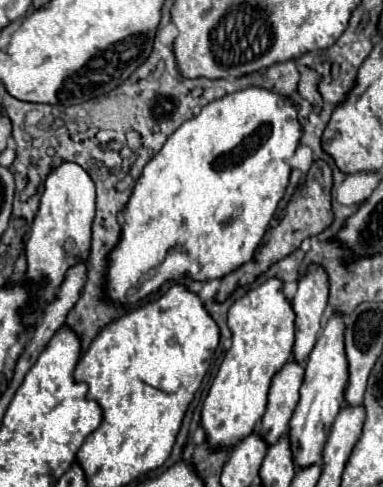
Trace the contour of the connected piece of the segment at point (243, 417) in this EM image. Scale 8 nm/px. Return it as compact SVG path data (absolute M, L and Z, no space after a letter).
M277 278L249 290L229 308L227 324L233 332L233 344L225 352L201 408L201 428L215 450L235 446L247 438L265 414L271 378L291 360L291 342L295 340L291 318L295 314L291 314L291 304L285 300L283 284Z

